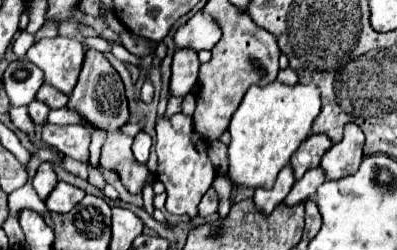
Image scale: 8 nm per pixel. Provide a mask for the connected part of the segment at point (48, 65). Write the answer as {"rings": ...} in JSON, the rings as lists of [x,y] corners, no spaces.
{"rings":[[[61,36],[43,38],[35,42],[27,52],[27,60],[43,70],[45,82],[63,94],[71,94],[75,88],[83,56],[85,50],[79,40]]]}

